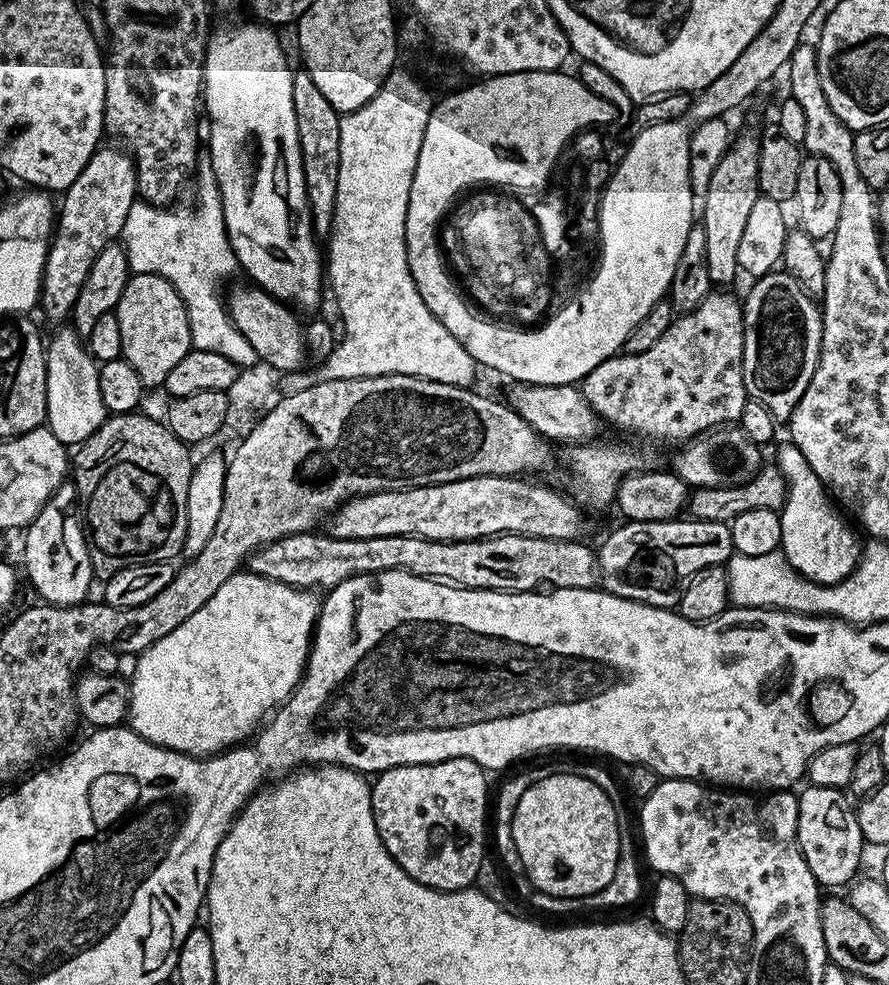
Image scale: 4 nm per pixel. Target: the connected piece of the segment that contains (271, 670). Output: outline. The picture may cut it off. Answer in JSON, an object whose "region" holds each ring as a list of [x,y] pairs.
{"region":[[[247,570],[235,572],[230,578],[226,578],[226,582],[222,582],[222,586],[214,590],[212,597],[198,610],[194,610],[194,614],[190,614],[190,618],[186,618],[186,622],[182,622],[178,630],[166,634],[166,638],[158,638],[158,642],[154,642],[145,652],[135,657],[136,669],[132,672],[132,678],[130,677],[126,717],[132,731],[152,744],[173,748],[176,752],[185,752],[188,756],[201,758],[245,743],[261,727],[265,717],[279,708],[292,695],[292,691],[296,689],[296,685],[300,683],[300,677],[304,674],[304,665],[308,663],[308,649],[310,637],[314,632],[314,620],[311,615],[308,617],[300,612],[292,612],[292,596],[294,596],[294,590],[290,586]]]}

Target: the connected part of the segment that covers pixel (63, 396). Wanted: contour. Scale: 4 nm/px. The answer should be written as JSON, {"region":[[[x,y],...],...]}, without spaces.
{"region":[[[64,326],[53,340],[46,344],[48,358],[48,377],[46,378],[46,394],[48,395],[48,418],[46,427],[52,431],[66,446],[79,446],[84,443],[94,430],[104,425],[106,409],[102,402],[102,394],[98,386],[97,361],[82,343],[82,337],[75,328]]]}

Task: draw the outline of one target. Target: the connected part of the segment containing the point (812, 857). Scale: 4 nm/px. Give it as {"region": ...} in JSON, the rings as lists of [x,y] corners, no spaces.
{"region":[[[808,786],[805,789],[798,796],[796,843],[800,845],[806,866],[810,866],[810,874],[814,874],[817,884],[825,889],[832,888],[828,890],[843,889],[857,879],[860,855],[866,849],[853,801],[838,788]]]}

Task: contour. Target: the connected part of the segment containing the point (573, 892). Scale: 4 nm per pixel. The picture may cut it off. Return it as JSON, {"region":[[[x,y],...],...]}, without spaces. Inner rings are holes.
{"region":[[[579,771],[572,772],[552,772],[549,776],[544,776],[541,780],[533,779],[528,785],[526,794],[522,794],[522,798],[518,798],[518,806],[514,810],[514,818],[512,819],[512,837],[514,838],[514,846],[518,850],[518,858],[524,867],[523,875],[528,876],[531,886],[537,892],[544,892],[546,895],[561,896],[562,898],[578,898],[579,896],[589,896],[596,894],[598,890],[602,890],[604,886],[610,885],[611,879],[614,878],[615,868],[618,866],[620,852],[620,829],[622,821],[616,817],[616,808],[612,805],[613,797],[609,793],[603,792],[598,786],[594,786],[594,782],[590,782],[590,778],[580,775]]]}

